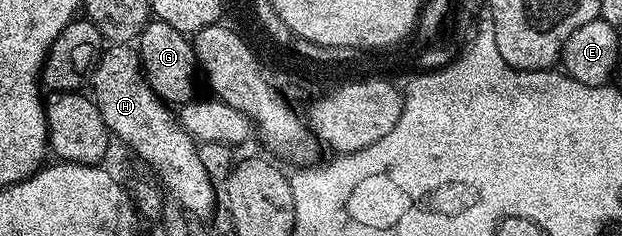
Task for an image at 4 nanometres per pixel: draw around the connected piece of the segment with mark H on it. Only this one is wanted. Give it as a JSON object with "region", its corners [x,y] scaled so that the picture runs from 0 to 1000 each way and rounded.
{"region":[[[185,186],[170,199],[162,242],[156,250],[156,280],[146,326],[148,419],[156,432],[159,483],[166,483],[166,517],[175,538],[177,564],[188,576],[252,742],[251,775],[262,801],[264,826],[278,843],[297,907],[309,907],[325,924],[334,919],[334,898],[342,881],[342,801],[346,775],[334,746],[333,725],[322,686],[318,597],[312,593],[275,479],[273,445],[257,424],[249,381],[233,343],[233,314],[227,297],[227,233],[219,199],[207,186]]]}

